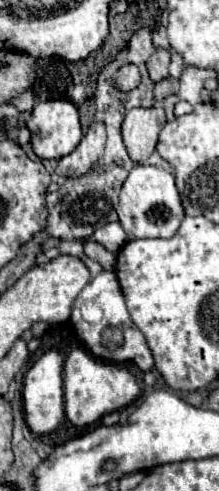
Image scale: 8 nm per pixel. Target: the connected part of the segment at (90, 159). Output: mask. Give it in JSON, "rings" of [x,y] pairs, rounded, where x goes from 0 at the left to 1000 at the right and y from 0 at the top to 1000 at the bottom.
{"rings":[[[434,251],[406,259],[397,275],[370,283],[342,308],[269,324],[251,352],[288,360],[397,356],[416,340],[470,320],[470,303],[479,303],[479,259],[470,251]]]}

